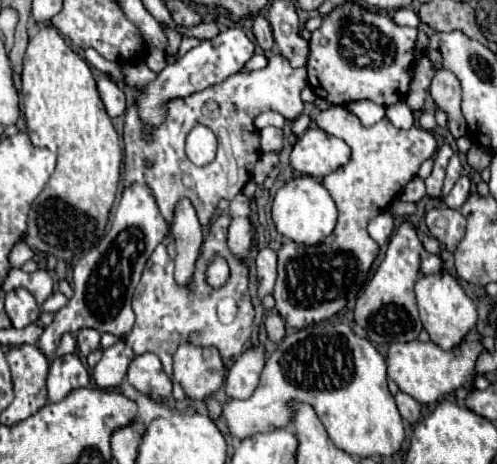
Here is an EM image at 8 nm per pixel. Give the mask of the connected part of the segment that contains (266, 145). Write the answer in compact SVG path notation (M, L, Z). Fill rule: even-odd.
M263 127L261 135L261 151L281 151L283 147L283 129L279 127Z

